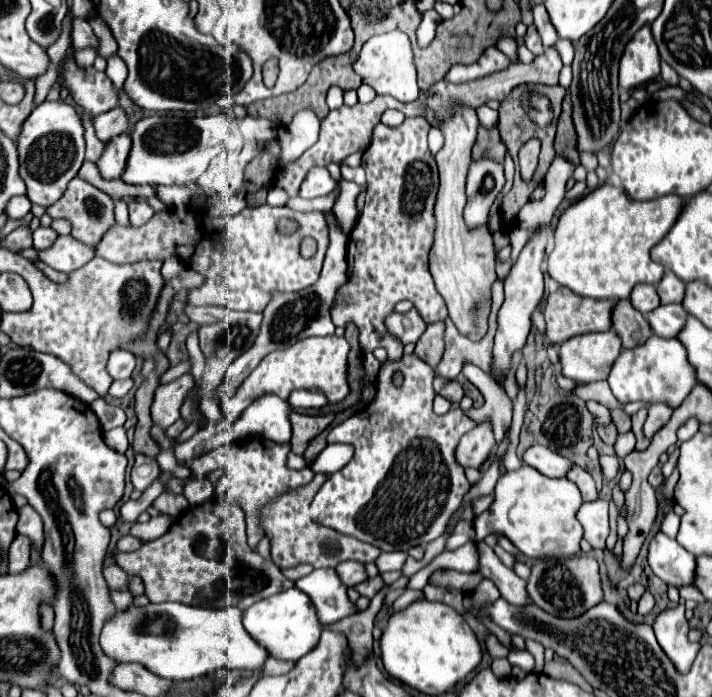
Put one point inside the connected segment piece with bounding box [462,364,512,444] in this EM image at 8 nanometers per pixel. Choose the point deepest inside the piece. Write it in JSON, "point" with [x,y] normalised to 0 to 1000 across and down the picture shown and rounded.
{"point":[699,587]}

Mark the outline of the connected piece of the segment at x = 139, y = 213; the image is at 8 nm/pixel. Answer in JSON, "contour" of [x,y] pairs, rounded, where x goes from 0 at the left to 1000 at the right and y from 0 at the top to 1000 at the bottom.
{"contour":[[[180,290],[180,301],[183,301],[183,319],[188,327],[202,324],[216,310],[213,296],[205,290]]]}

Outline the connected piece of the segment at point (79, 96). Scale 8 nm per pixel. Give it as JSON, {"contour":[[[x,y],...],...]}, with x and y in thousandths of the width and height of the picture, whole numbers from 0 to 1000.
{"contour":[[[104,80],[93,83],[90,98],[87,126],[93,126],[101,135],[104,146],[124,164],[138,166],[166,152],[166,135],[146,103],[135,103],[129,95],[124,100],[110,98]]]}

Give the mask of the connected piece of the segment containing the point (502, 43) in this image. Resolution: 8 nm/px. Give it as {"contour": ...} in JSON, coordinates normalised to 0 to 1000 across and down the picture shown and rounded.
{"contour":[[[711,52],[708,57],[699,57],[697,60],[697,69],[702,69],[711,80],[716,80],[719,89],[725,89],[725,60],[716,52]]]}

